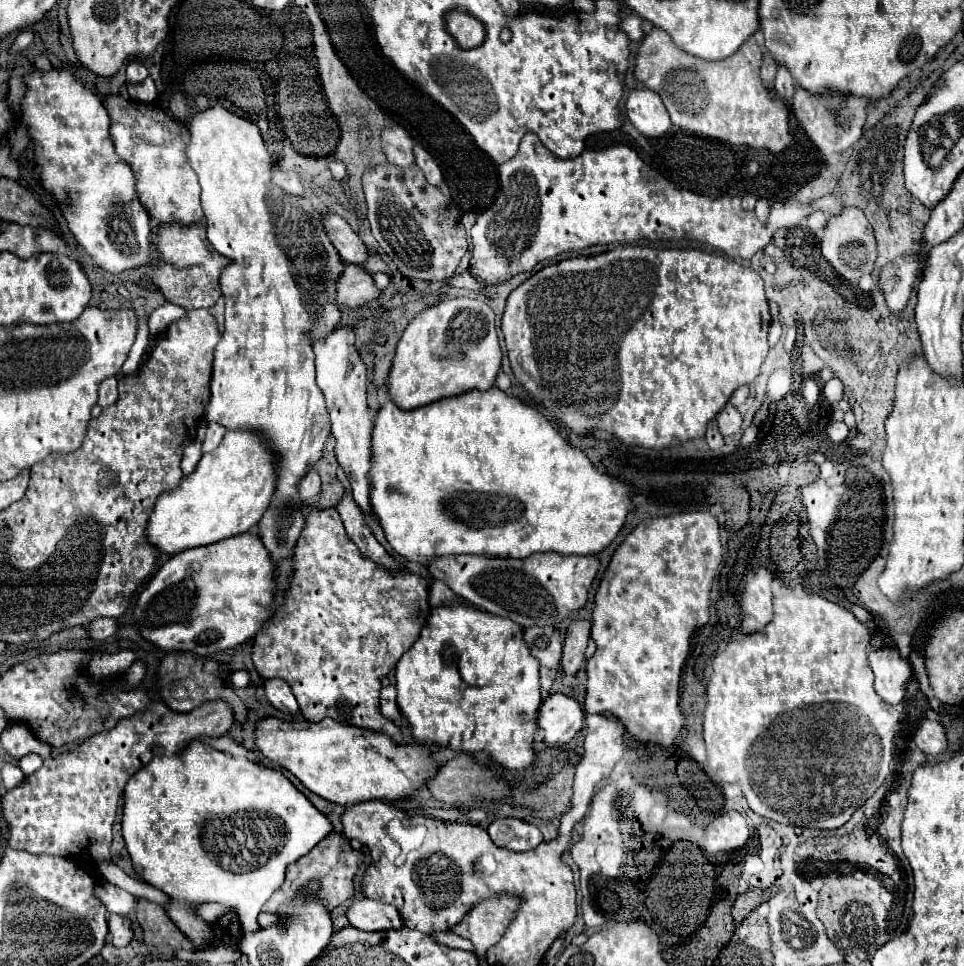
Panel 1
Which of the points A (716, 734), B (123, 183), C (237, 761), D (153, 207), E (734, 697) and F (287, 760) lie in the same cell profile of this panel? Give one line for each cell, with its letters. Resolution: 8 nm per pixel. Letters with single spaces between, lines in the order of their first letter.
A E
B
C
D
F

